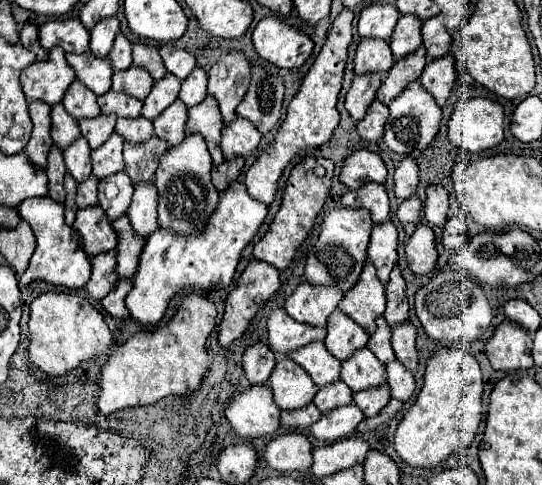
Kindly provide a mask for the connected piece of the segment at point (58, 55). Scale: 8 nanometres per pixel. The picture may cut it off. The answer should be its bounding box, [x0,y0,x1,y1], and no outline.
[20,48,76,106]

